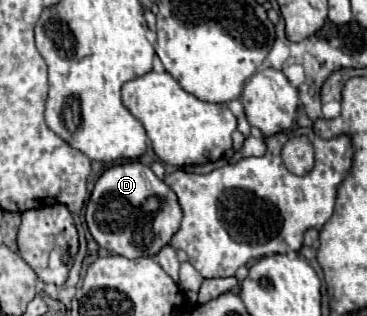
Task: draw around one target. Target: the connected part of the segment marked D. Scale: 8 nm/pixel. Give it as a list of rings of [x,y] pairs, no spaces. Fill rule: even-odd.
[[[129,161],[105,169],[97,179],[85,207],[85,221],[101,249],[127,259],[153,257],[161,247],[169,245],[169,239],[177,231],[181,207],[173,191],[147,165]]]

